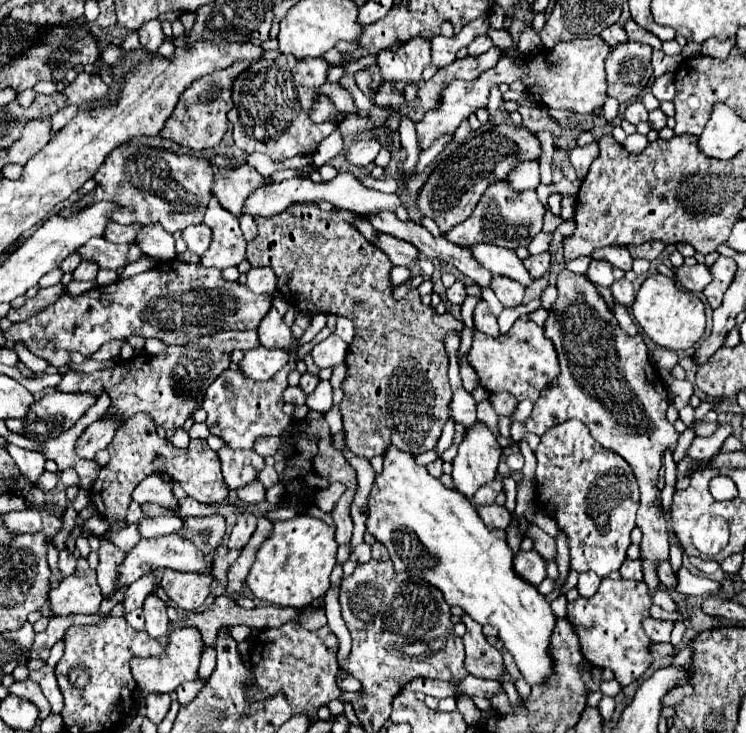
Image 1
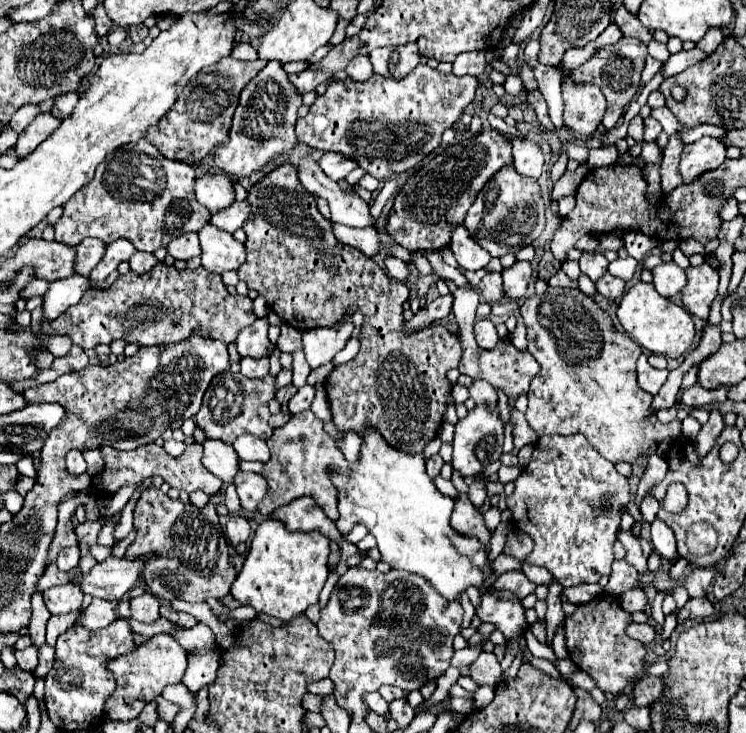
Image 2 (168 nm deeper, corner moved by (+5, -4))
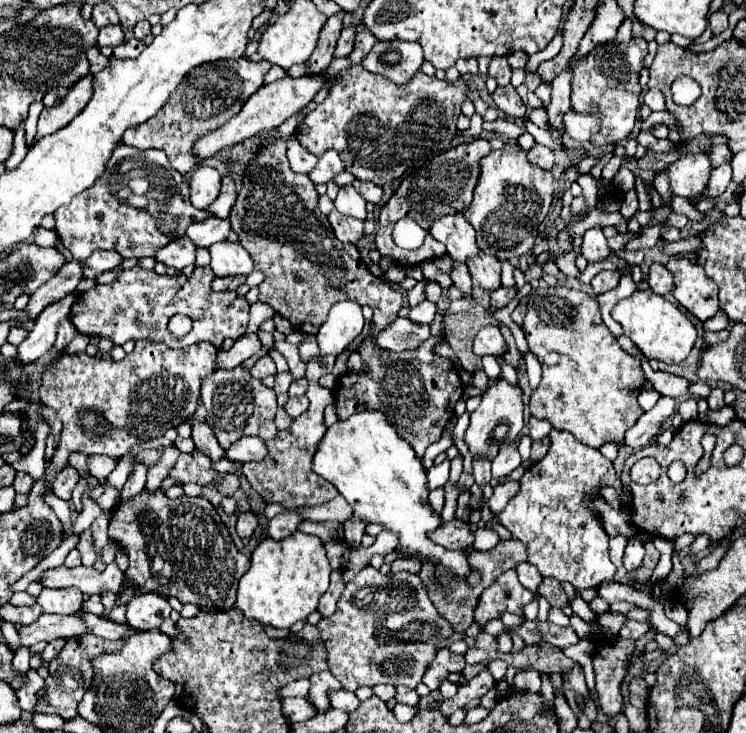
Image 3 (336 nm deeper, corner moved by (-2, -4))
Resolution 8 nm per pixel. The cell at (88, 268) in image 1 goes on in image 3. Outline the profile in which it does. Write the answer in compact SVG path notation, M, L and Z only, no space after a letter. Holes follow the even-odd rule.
M70 293L64 299L60 299L58 303L48 305L48 309L44 309L44 313L40 313L40 317L34 323L34 329L18 345L18 353L14 357L14 361L18 365L26 367L52 349L52 345L56 341L56 325L58 325L58 321L68 317L74 299L76 299L76 295Z

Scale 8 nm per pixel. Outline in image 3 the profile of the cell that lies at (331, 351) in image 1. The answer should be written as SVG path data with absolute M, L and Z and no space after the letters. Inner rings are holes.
M340 301L336 303L326 323L318 331L318 345L320 353L324 355L340 355L360 333L364 327L362 307L354 301Z

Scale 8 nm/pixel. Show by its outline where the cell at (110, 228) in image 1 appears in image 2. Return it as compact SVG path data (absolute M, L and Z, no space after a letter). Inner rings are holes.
M87 237L77 245L77 261L75 261L75 273L89 277L91 269L101 261L107 245L103 241L97 241L95 237Z

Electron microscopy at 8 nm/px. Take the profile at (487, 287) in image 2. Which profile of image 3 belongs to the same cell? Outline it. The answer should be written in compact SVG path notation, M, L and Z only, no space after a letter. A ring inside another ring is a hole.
M480 253L480 257L470 257L466 265L472 281L480 283L486 291L494 291L500 287L500 261L496 257Z

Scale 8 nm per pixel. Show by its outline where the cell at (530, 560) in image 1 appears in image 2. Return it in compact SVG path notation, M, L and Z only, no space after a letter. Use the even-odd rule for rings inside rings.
M509 571L497 577L497 581L493 583L493 589L507 589L511 591L515 597L525 599L529 593L535 591L535 585L525 577L523 571Z

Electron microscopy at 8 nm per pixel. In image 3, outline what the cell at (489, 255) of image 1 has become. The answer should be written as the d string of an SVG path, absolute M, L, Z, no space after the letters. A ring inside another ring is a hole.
M460 213L440 217L438 221L432 223L430 233L436 241L446 245L448 255L456 261L464 263L468 257L480 253L480 249L476 245L476 233L474 233L472 225Z

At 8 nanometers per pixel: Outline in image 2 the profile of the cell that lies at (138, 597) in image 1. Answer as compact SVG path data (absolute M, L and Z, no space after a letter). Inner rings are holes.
M93 599L85 611L85 617L81 619L81 625L87 629L107 627L117 619L117 607L119 607L119 601Z

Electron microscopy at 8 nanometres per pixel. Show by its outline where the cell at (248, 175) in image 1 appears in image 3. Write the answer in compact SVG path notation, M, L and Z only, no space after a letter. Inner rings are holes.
M200 165L190 179L190 201L196 209L206 209L220 193L222 177L214 167Z

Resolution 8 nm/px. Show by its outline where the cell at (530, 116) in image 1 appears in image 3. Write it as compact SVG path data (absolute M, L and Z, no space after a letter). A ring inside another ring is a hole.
M506 85L506 87L498 87L494 93L492 93L492 99L496 103L496 107L500 109L507 117L520 119L523 118L526 113L526 105L518 97L516 88L512 85Z

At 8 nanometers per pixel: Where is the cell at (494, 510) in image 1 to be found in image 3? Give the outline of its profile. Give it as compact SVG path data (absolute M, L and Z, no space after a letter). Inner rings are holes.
M458 519L442 525L440 529L428 535L432 537L432 541L436 541L436 545L444 545L446 549L466 549L472 547L474 541L474 533L470 531L470 525Z

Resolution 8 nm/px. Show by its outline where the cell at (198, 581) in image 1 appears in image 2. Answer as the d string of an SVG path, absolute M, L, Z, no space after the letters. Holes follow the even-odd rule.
M149 485L137 501L135 527L139 529L139 533L137 539L127 547L125 557L139 557L149 551L159 551L159 559L151 559L143 571L143 579L155 597L159 595L165 601L183 597L185 601L195 603L205 601L209 597L223 599L229 593L237 573L233 563L229 561L227 541L223 537L217 511L211 503L203 509L197 509L191 503L185 505L179 499L173 501L165 493ZM193 545L197 551L189 557L185 549L191 549ZM201 547L209 549L201 551Z

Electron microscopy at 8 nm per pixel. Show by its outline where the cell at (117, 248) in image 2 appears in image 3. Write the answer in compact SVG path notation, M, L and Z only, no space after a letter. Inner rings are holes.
M94 251L88 259L80 261L84 265L84 277L94 279L96 275L114 269L118 263L122 261L122 257L116 251Z

